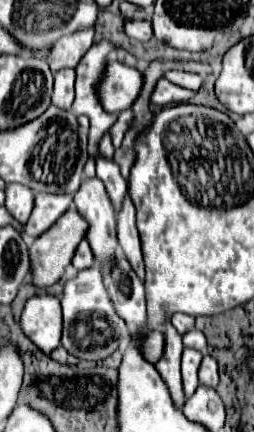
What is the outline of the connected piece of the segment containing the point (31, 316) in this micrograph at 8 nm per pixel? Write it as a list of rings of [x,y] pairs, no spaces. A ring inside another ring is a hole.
[[[36,294],[32,296],[24,312],[20,316],[20,326],[26,336],[42,348],[42,352],[50,354],[56,346],[60,346],[62,334],[62,308],[60,300],[50,294]]]

